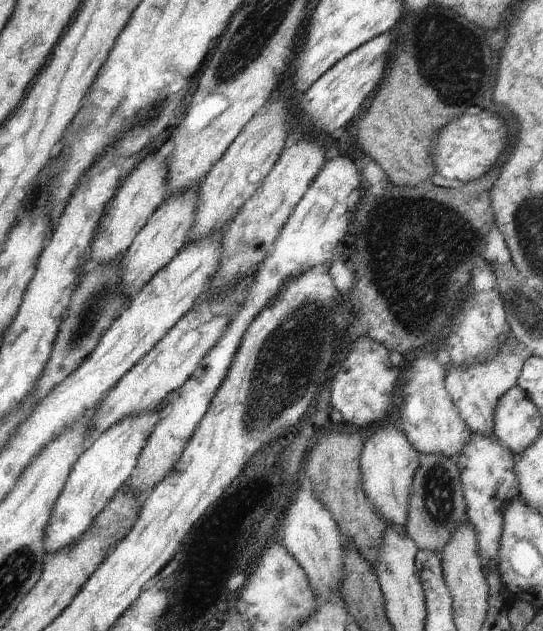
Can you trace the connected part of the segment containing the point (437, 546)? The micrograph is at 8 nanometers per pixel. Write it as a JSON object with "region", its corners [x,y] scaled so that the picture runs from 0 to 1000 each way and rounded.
{"region":[[[773,719],[773,743],[766,748],[759,769],[755,807],[748,837],[773,872],[797,873],[814,880],[818,867],[829,861],[840,832],[860,829],[860,800],[853,791],[853,767],[845,759],[845,743],[838,729],[821,721]]]}

